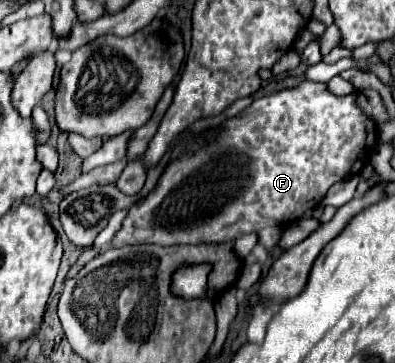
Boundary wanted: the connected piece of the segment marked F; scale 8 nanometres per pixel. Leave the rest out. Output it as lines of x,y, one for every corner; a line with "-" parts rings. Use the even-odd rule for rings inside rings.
301,81
299,85
295,87
289,87
289,89
283,89
283,91
277,91
277,93
271,93
271,95
265,95
265,97
259,97
255,99
241,115
239,115
239,123
237,123
237,117
233,119
227,119
223,125
221,125
221,137
217,135
215,141
207,143
201,151
193,153
193,155
183,155
175,161
171,161
155,191
151,191
145,199
139,201
139,205
133,205
123,221
123,227
121,231
115,235
113,239
113,247
121,247
123,243
161,243
161,245
181,245
181,243
199,243
199,241
207,241
207,243
223,243
223,241
229,241
237,235
237,231
243,231
243,233
251,233
255,231
259,235
259,243
265,247
265,249
271,249
279,237
281,237
281,227
303,217
307,211
315,209
323,197
327,195
329,187
337,181
343,181
343,179
349,179
349,177
355,177
371,159
371,155
375,153
377,149
377,127
375,127
375,121
357,105
357,95
355,93
349,93
345,97
339,97
339,95
333,95
327,87
327,83
315,83
315,81

